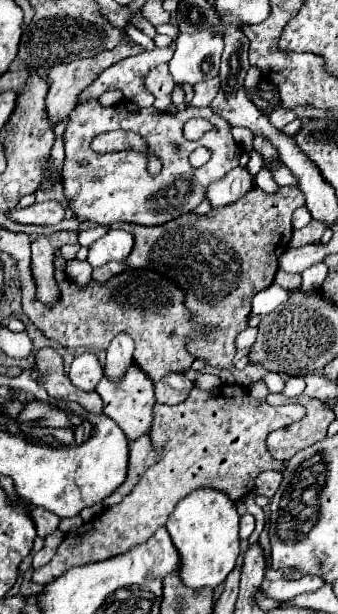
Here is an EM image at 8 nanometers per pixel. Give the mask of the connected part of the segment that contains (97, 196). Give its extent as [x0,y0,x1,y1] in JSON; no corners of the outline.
[63,100,243,226]

